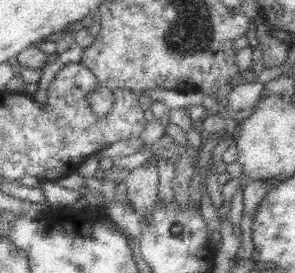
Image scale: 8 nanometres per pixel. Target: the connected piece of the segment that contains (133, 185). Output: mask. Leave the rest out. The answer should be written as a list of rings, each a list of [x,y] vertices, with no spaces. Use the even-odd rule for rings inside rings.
[[[139,166],[131,170],[126,177],[126,199],[135,208],[135,211],[141,215],[140,219],[145,219],[153,211],[153,203],[157,199],[159,185],[158,167]]]

